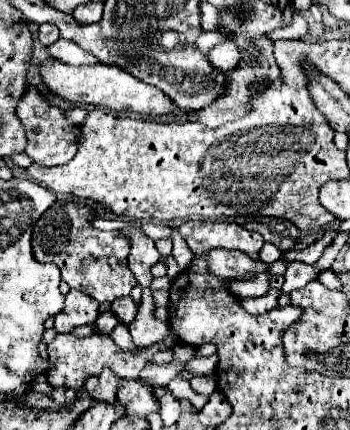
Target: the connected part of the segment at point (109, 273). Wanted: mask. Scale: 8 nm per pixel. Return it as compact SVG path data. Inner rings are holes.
M55 202L35 224L33 228L33 256L39 262L51 262L55 266L59 266L61 270L61 280L69 284L69 288L75 290L83 290L83 294L89 294L93 300L101 302L113 302L121 296L127 296L137 280L133 276L133 272L127 266L127 256L129 256L129 240L119 236L117 232L99 232L91 226L91 218L93 218L93 210L77 204L77 202Z

